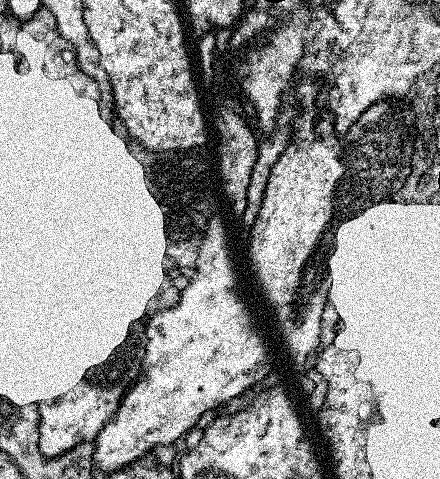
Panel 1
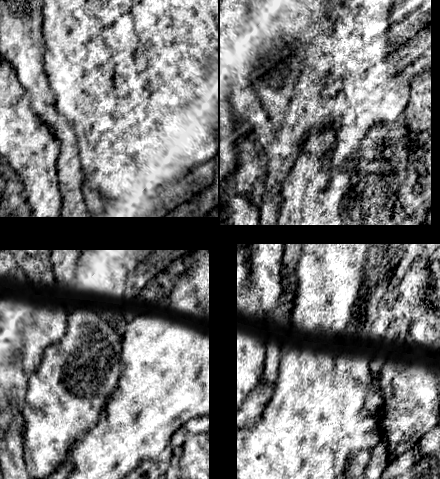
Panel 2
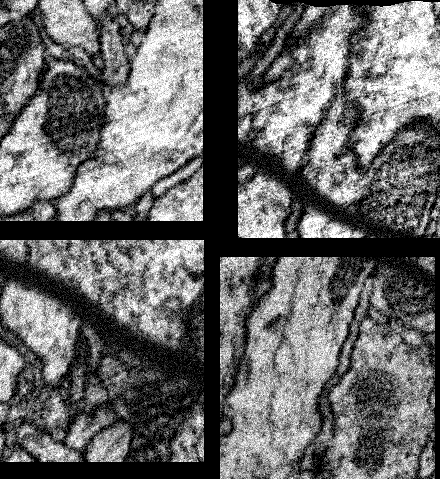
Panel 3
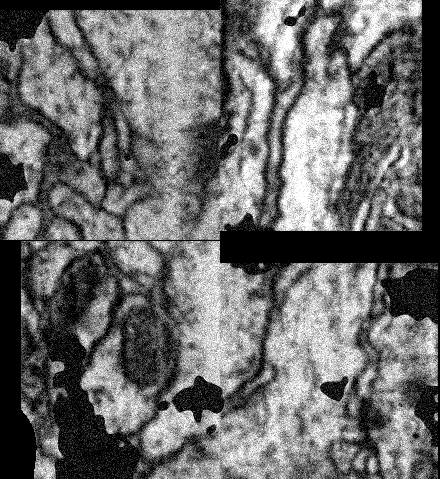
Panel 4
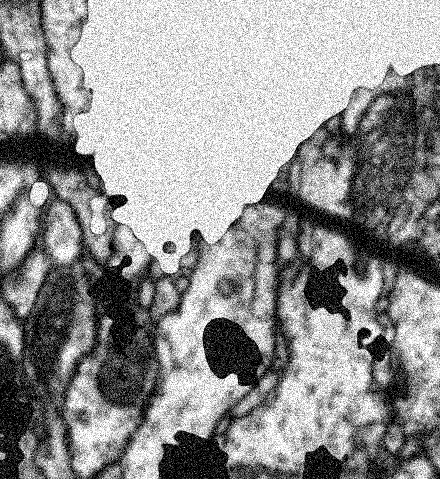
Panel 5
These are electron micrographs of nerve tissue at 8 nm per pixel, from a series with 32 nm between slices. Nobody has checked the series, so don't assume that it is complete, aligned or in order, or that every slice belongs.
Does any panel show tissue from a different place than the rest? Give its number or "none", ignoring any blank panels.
none

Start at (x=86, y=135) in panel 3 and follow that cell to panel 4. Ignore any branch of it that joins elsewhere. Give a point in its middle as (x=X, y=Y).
(x=116, y=392)

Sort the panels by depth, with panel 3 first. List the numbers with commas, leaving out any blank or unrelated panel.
3, 4, 1, 5, 2

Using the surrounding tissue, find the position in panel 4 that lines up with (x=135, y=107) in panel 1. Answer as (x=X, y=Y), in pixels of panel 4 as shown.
(x=138, y=110)

